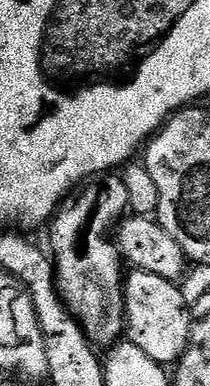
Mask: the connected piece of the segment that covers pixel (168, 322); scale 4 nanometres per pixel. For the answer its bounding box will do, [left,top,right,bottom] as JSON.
[122,268,192,364]

